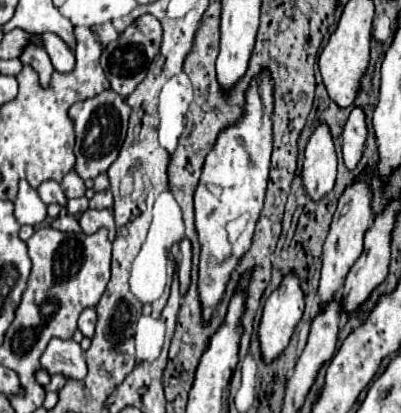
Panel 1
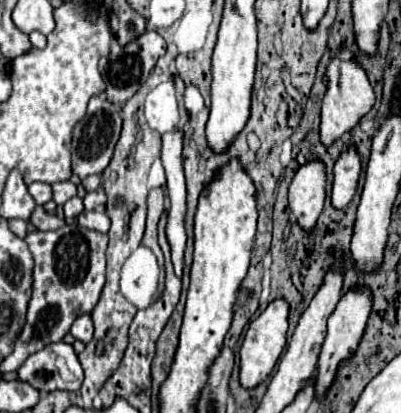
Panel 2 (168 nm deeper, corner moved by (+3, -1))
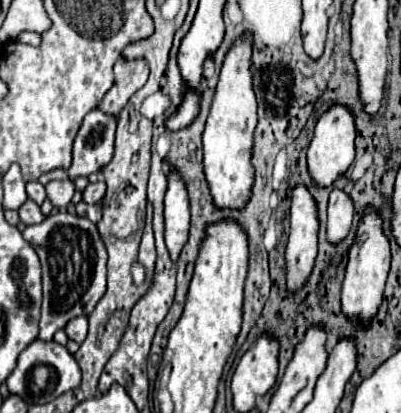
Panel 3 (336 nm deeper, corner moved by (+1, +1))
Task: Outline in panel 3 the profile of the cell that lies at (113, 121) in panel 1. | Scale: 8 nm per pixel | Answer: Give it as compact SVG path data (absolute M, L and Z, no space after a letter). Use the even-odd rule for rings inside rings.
M94 109L84 117L82 127L74 139L72 165L68 169L70 179L82 175L88 177L90 173L96 173L110 163L114 155L114 131L114 115L106 115L100 109Z

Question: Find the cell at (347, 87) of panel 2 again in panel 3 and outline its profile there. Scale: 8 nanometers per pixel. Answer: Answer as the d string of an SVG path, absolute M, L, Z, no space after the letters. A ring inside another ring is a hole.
M334 105L318 119L314 139L312 139L312 143L308 147L308 155L306 155L308 171L318 187L330 187L336 179L340 179L348 171L348 167L354 161L354 137L356 137L354 115L346 107Z

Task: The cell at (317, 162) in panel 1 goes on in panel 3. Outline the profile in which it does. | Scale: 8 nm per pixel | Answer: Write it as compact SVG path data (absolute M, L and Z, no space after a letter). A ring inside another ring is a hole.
M298 185L292 191L290 209L290 237L286 245L286 289L290 293L300 291L314 267L316 239L318 239L318 215L316 201L306 187Z

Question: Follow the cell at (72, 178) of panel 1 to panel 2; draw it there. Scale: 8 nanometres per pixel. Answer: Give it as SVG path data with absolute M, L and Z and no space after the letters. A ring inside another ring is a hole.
M62 181L62 183L54 183L52 185L52 199L58 203L58 205L64 205L70 197L76 195L76 185L70 183L70 181Z

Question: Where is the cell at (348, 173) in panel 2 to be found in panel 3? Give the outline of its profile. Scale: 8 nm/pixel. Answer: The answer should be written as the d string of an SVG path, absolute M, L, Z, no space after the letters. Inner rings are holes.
M332 189L328 203L328 227L326 227L328 243L338 245L348 235L352 217L354 217L354 205L350 197L340 189Z

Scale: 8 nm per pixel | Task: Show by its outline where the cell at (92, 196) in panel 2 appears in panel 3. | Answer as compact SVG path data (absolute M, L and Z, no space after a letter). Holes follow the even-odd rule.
M98 181L98 183L88 183L88 187L82 191L82 197L86 203L100 203L104 193L106 193L106 183Z

